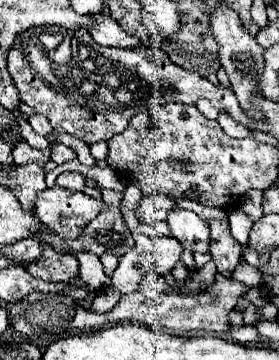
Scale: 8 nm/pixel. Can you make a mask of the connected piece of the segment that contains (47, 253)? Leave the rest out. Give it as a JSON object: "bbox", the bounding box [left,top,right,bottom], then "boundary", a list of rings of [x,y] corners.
{"bbox":[27,240,79,282],"boundary":[[[41,240],[41,246],[43,246],[41,256],[27,266],[27,270],[33,276],[37,276],[45,282],[67,282],[67,280],[79,276],[75,256],[55,252],[49,244],[43,244],[43,240]]]}

